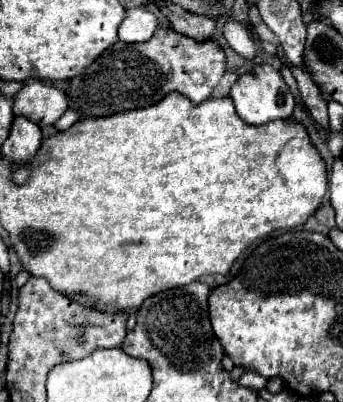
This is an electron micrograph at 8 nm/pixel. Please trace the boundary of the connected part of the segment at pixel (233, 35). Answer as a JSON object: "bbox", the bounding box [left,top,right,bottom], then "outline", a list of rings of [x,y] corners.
{"bbox":[224,20,256,58],"outline":[[[234,20],[226,22],[226,26],[224,26],[224,36],[226,36],[228,44],[230,44],[238,54],[242,54],[242,56],[246,56],[246,58],[254,58],[254,54],[256,54],[256,44],[254,44],[254,40],[252,40],[252,36],[250,36],[250,32],[246,30],[244,24],[234,22]]]}

